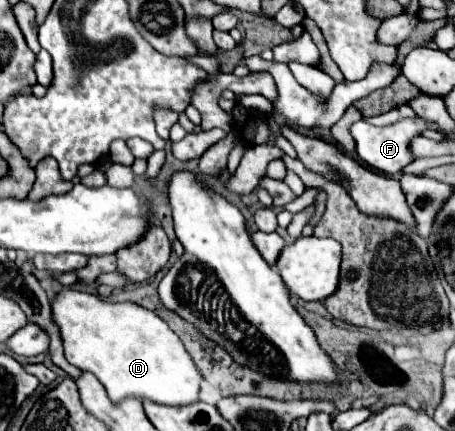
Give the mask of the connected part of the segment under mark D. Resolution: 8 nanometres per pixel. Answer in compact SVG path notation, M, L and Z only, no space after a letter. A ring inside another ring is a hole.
M64 289L52 299L52 319L58 325L66 359L82 371L92 371L106 387L108 397L114 403L122 401L124 397L146 397L162 405L190 405L198 401L202 375L190 361L182 341L156 313L136 303L108 303L92 293Z

